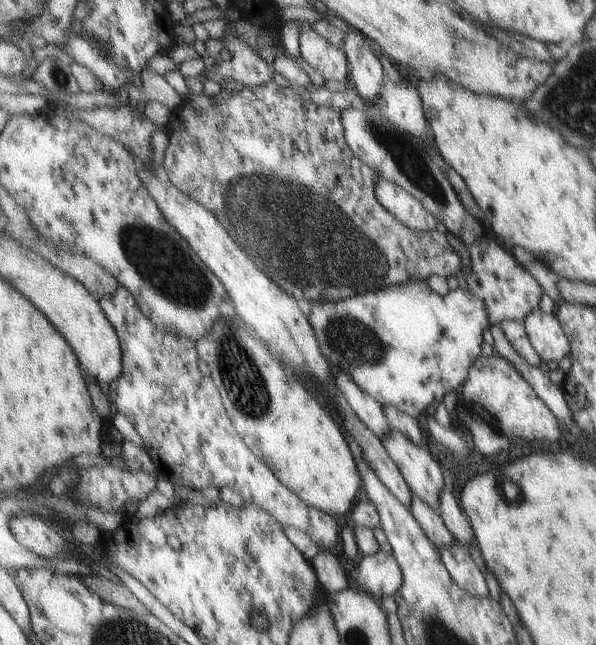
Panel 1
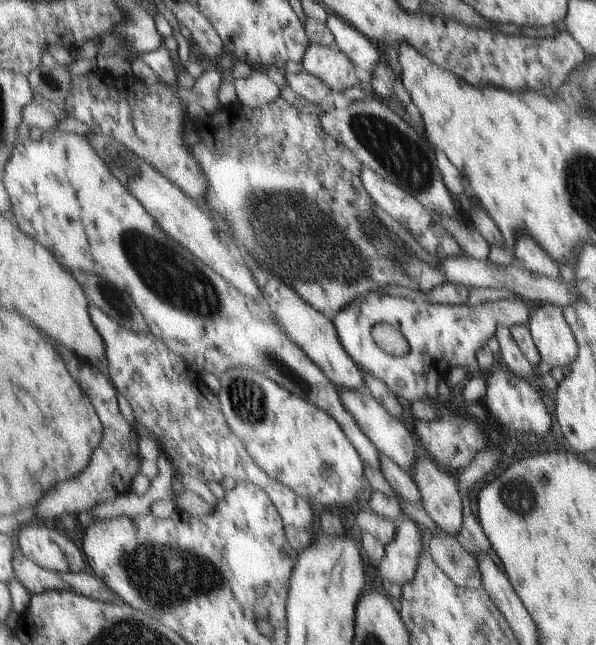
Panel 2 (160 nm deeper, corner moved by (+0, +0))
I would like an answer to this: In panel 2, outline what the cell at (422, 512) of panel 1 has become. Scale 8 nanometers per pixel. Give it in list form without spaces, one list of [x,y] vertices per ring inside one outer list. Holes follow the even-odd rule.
[[[380,453],[380,461],[380,470],[392,490],[403,500],[407,500],[409,504],[419,501],[422,503],[422,494],[411,474],[386,454]]]

